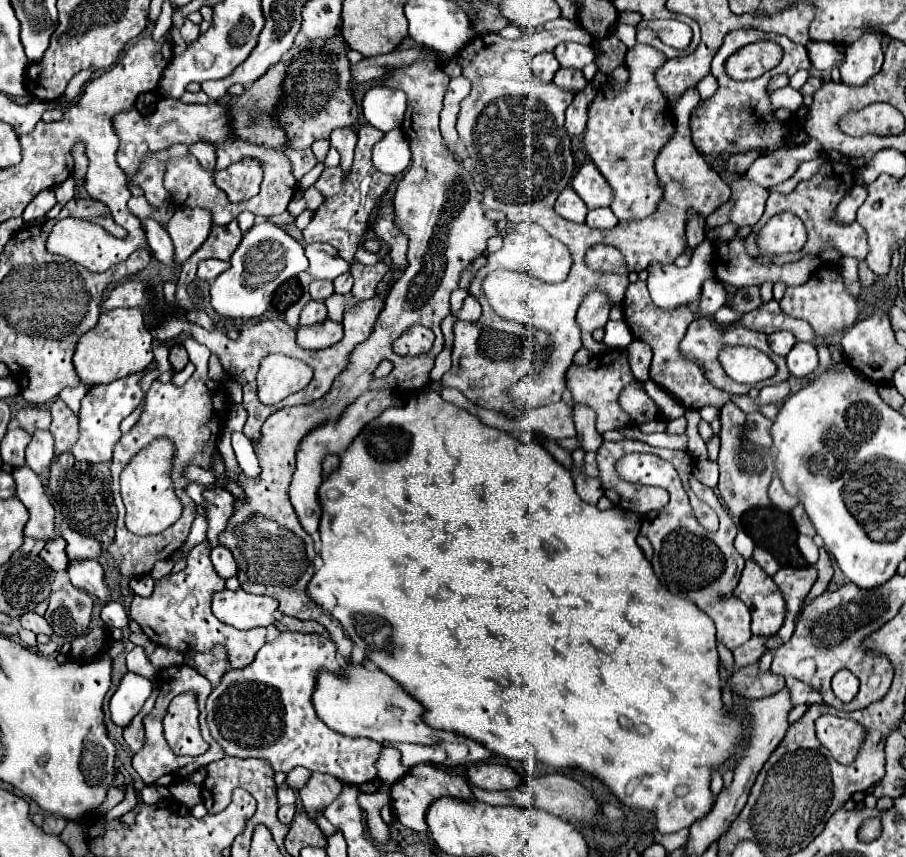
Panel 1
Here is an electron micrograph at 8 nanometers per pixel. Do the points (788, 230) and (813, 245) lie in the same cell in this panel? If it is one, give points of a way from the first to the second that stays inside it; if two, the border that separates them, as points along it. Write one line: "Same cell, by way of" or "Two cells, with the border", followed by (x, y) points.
Two cells, with the border (756, 242), (758, 240), (758, 232), (779, 213), (793, 213), (803, 222), (807, 232), (807, 242), (801, 250), (784, 255), (774, 254), (766, 258)

